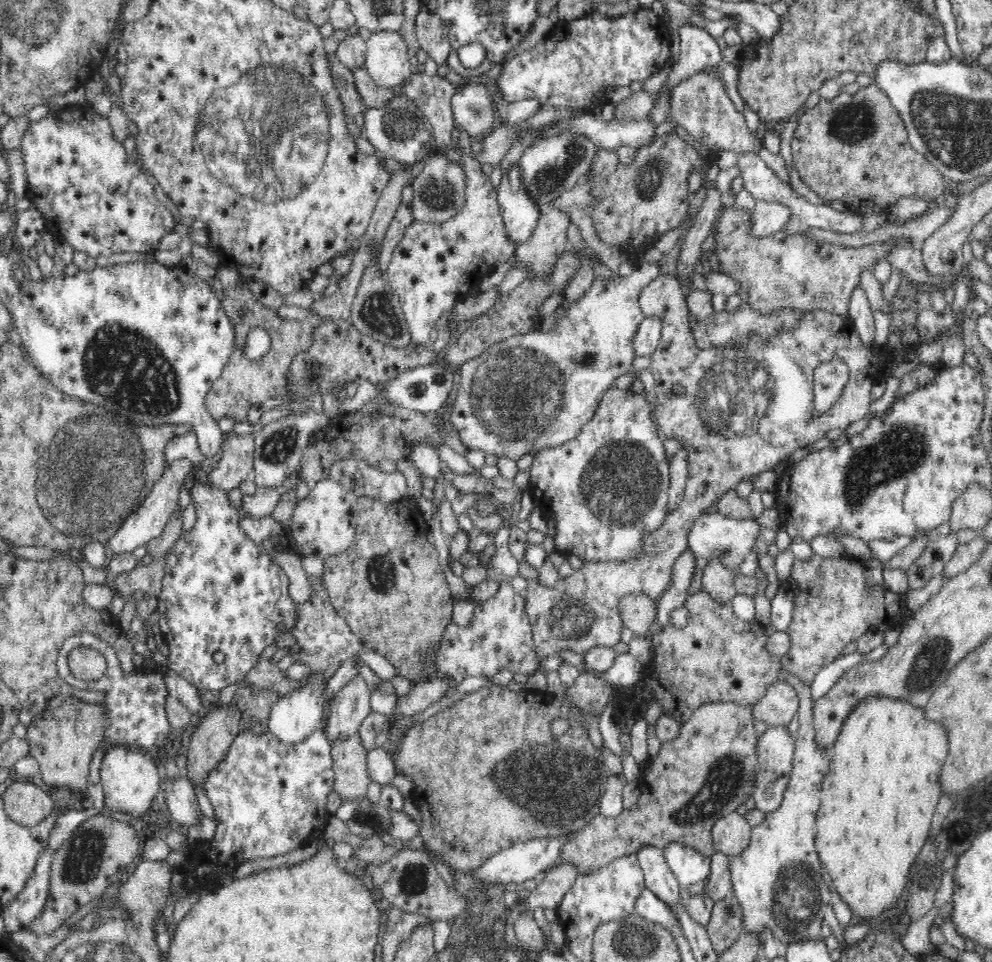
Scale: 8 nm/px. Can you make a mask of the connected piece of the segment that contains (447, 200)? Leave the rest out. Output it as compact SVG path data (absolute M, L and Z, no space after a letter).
M431 152L419 165L411 184L413 200L410 206L413 221L441 223L452 218L464 204L465 174L439 152Z

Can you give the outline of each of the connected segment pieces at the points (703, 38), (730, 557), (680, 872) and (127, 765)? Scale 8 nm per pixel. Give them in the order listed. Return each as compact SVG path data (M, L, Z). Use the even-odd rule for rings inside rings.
M682 24L676 29L680 38L680 55L674 64L669 64L667 77L661 88L664 88L664 84L677 84L706 68L721 64L720 48L708 33L688 24Z
M720 511L704 513L690 528L688 534L688 547L696 553L696 556L704 558L708 564L710 560L719 559L723 565L733 572L739 570L739 566L754 548L757 548L758 536L762 534L762 524L756 517L732 517L722 515Z
M670 842L664 850L664 856L682 888L704 883L711 876L711 857L690 845Z
M110 748L104 754L102 768L100 768L101 785L106 809L110 809L118 817L122 814L132 819L146 818L150 814L153 801L160 788L160 774L158 774L157 762L152 754L144 756L136 750L128 748Z

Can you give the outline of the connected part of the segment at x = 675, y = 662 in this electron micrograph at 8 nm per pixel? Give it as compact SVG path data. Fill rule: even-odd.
M708 592L688 596L685 607L690 612L685 628L676 629L668 623L651 635L656 664L643 670L648 681L660 682L660 686L654 686L654 696L674 702L664 704L666 715L683 723L702 702L722 700L752 706L770 685L780 680L781 659L766 650L769 636L759 620L736 619L731 605L716 602Z

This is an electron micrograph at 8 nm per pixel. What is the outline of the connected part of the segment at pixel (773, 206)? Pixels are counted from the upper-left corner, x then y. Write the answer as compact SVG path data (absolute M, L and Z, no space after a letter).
M756 201L754 211L751 214L752 235L756 237L770 236L776 231L782 230L792 216L785 206L777 202Z

